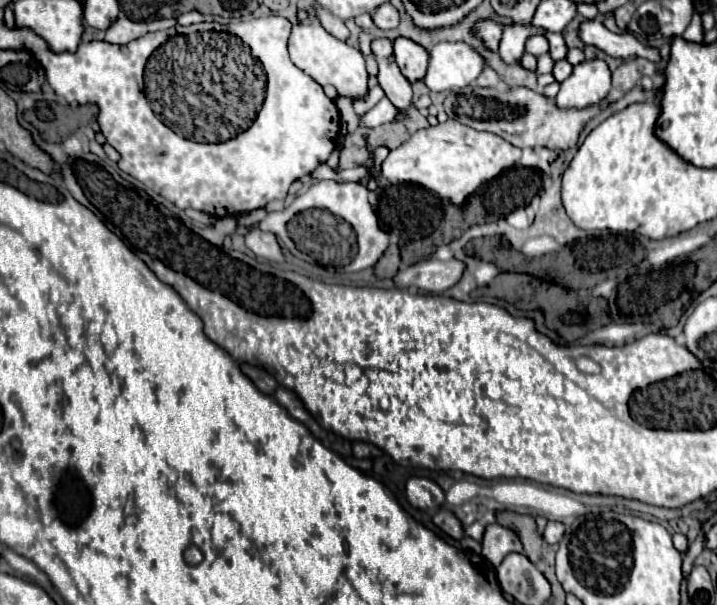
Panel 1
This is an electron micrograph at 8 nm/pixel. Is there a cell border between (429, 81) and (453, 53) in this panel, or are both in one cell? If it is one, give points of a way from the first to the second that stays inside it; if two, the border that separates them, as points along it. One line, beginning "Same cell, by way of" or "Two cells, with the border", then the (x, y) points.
Same cell, by way of (444, 66)

